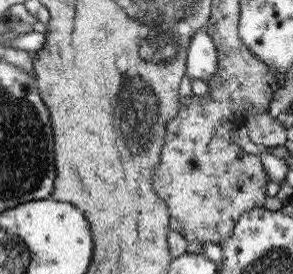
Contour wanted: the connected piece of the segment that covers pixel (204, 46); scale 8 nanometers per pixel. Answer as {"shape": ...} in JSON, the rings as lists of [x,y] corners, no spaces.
{"shape":[[[204,26],[194,33],[190,41],[185,74],[190,80],[200,79],[208,82],[216,73],[216,69],[218,69],[216,46]]]}

